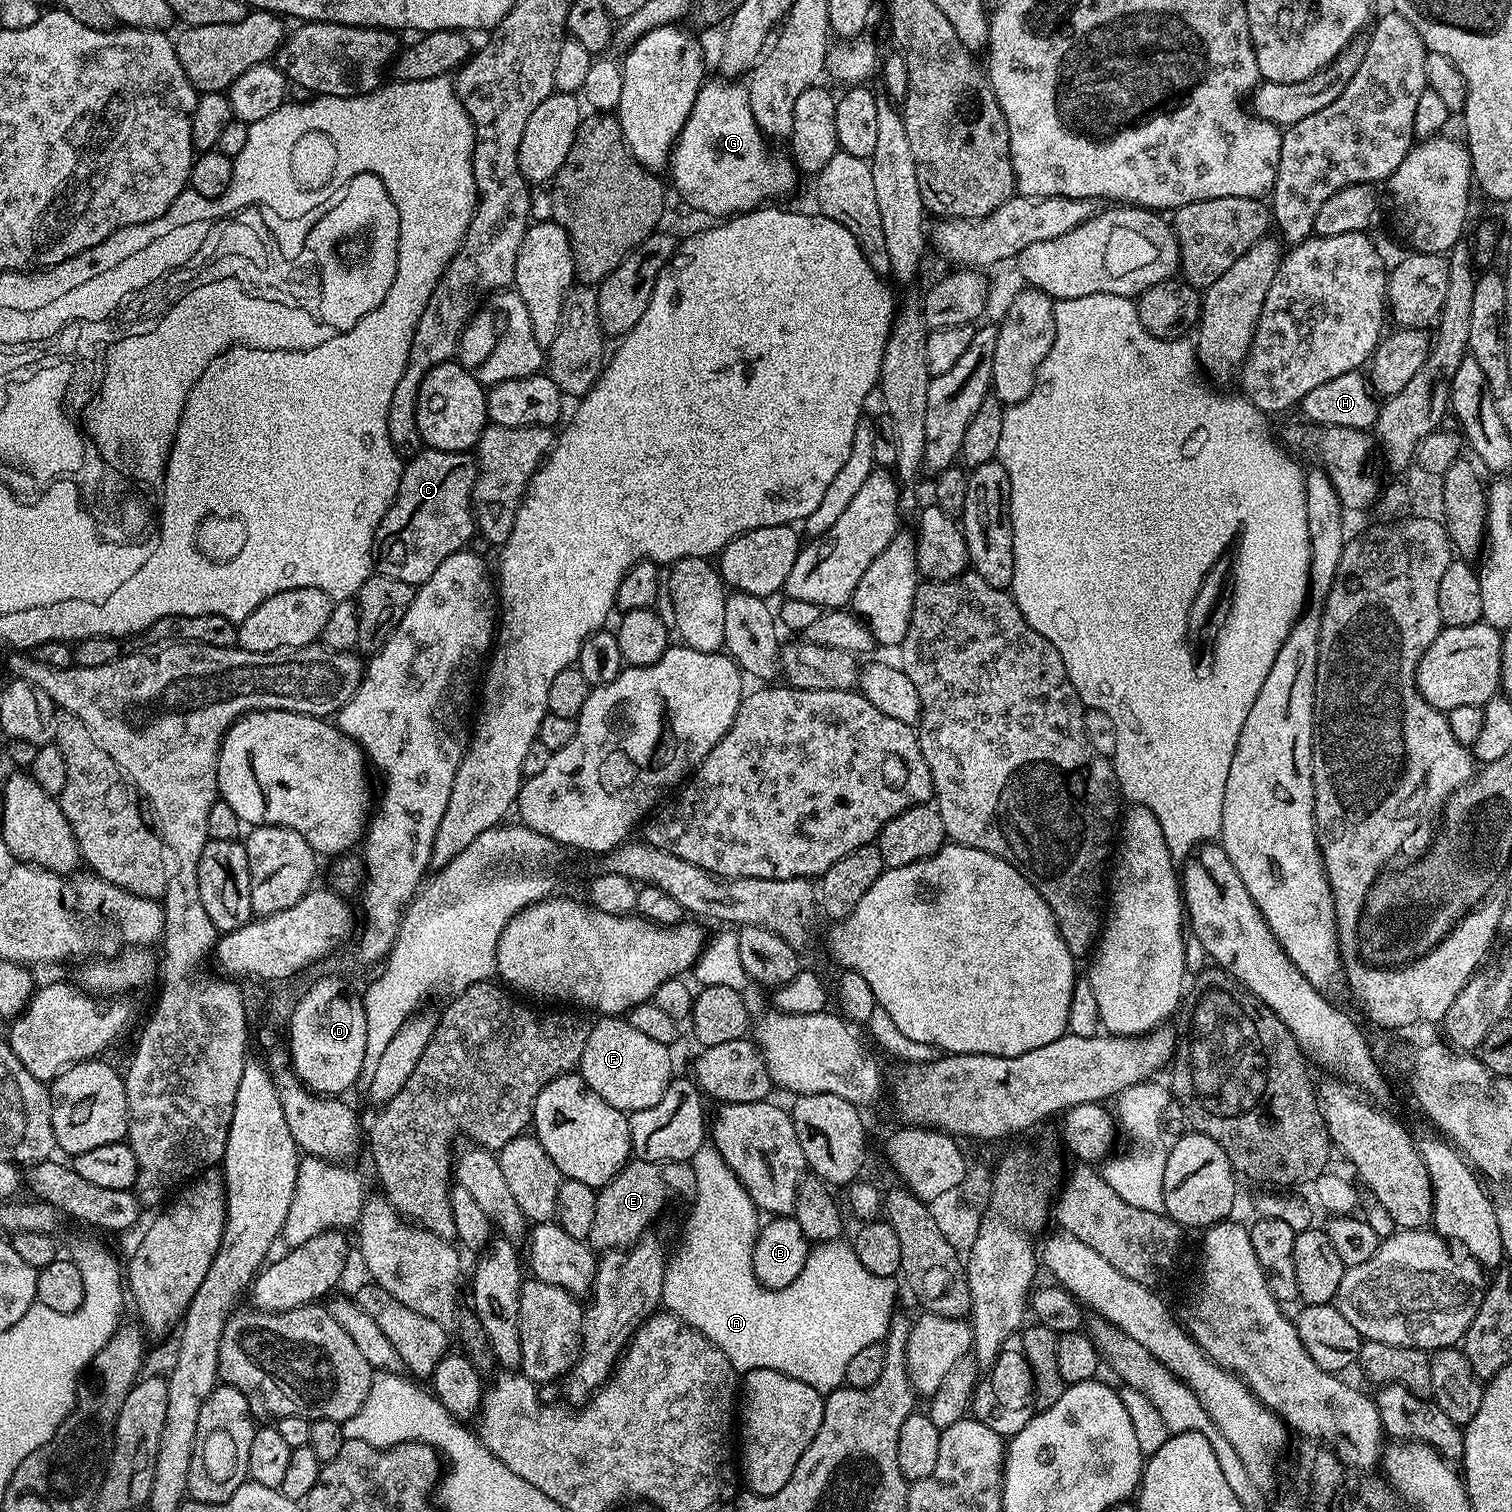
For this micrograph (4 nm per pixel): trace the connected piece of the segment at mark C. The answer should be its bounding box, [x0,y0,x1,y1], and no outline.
[374,447,477,586]

